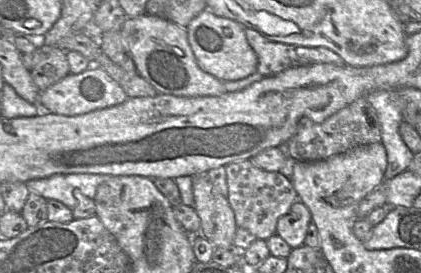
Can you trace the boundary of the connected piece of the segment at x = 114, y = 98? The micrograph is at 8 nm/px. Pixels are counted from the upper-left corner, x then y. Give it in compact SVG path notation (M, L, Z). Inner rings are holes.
M92 65L80 74L69 73L57 83L41 91L39 97L42 111L63 116L82 115L95 110L109 108L122 104L127 99L127 94L119 84L97 65Z

